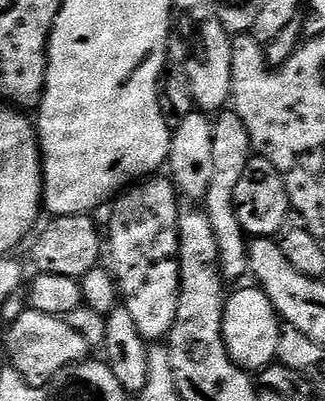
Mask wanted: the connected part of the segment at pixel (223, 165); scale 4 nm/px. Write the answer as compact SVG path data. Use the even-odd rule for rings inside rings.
M226 109L213 120L212 129L212 182L208 185L208 193L204 200L204 210L208 221L212 221L212 229L216 232L216 243L220 245L220 265L222 277L227 281L247 278L250 270L250 249L248 236L242 230L240 217L236 217L236 184L244 169L248 169L248 161L252 157L252 148L248 129L233 109Z

